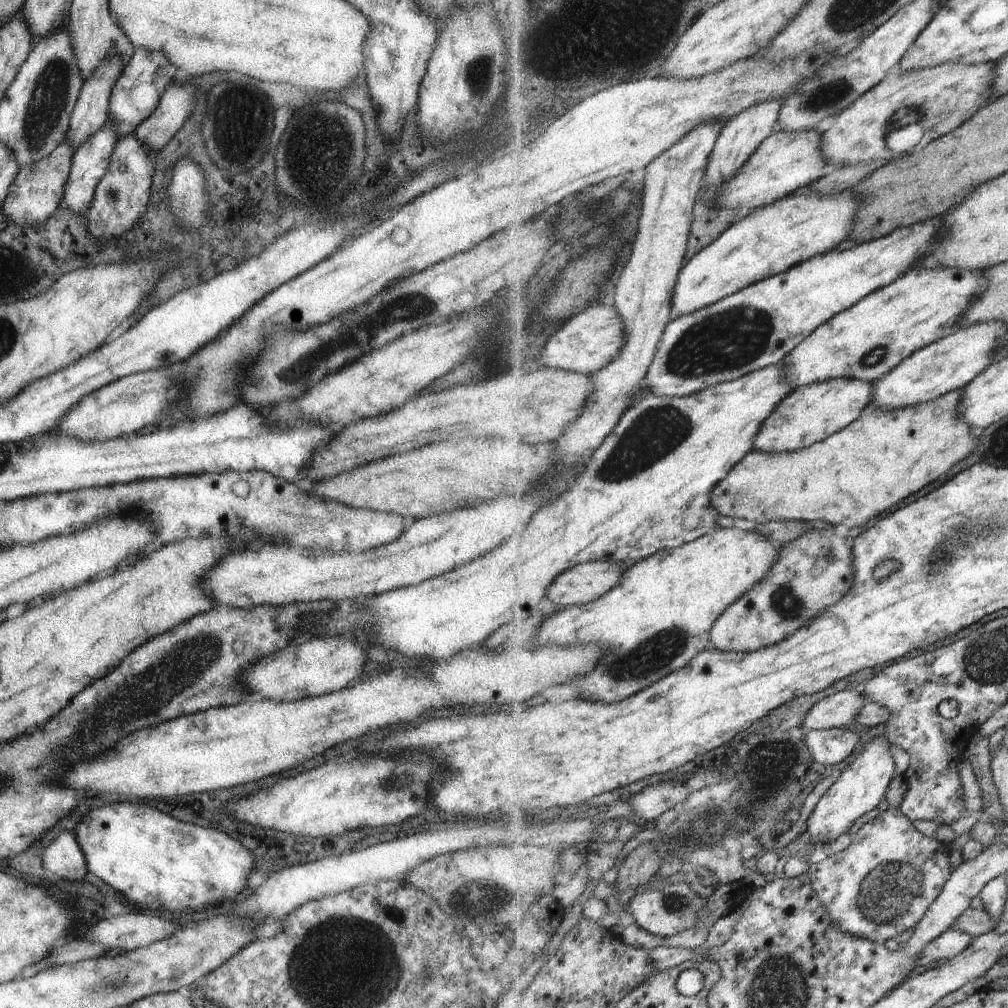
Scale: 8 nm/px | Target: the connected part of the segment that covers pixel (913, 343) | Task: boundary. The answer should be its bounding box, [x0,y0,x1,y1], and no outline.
[785,267,988,390]

